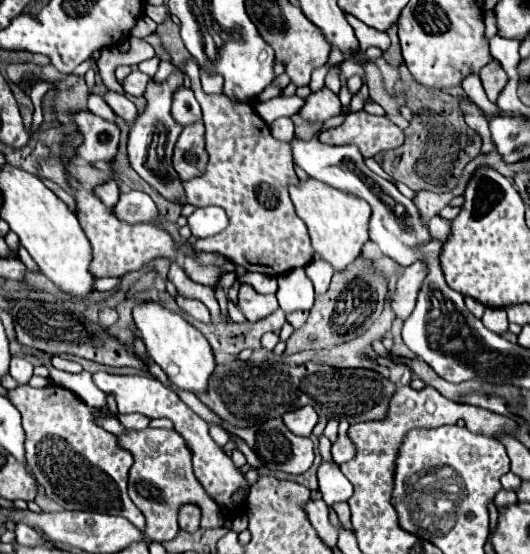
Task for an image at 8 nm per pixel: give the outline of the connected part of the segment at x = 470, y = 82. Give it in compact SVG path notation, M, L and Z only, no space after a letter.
M468 75L464 81L462 81L462 89L466 91L466 95L480 107L484 109L486 113L496 113L496 105L488 101L484 89L482 89L482 83L480 83L480 77L478 75Z

